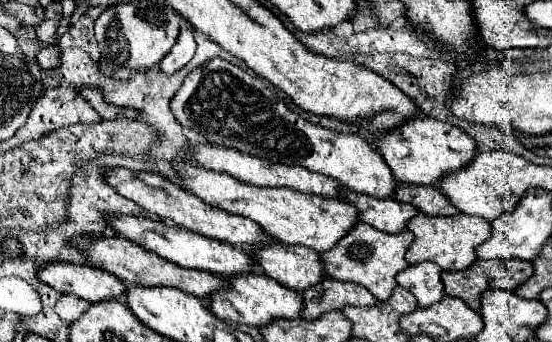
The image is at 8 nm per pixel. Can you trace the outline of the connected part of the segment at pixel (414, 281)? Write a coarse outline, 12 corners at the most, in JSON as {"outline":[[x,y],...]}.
{"outline":[[422,261],[396,275],[430,307],[444,297],[442,269]]}

